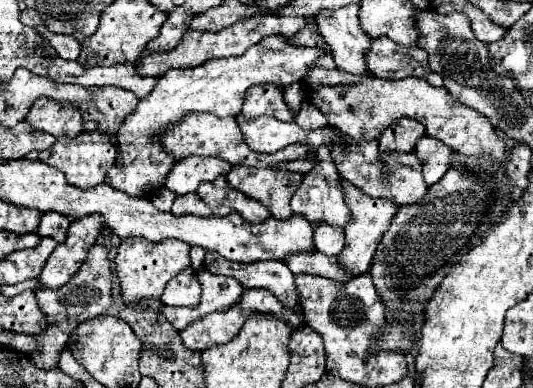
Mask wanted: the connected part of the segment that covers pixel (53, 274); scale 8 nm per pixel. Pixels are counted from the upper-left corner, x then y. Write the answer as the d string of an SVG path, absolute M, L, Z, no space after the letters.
M84 216L72 222L66 240L56 246L40 274L44 288L60 288L64 282L68 282L76 274L76 270L80 270L80 264L84 262L88 248L96 242L102 230L102 216Z

